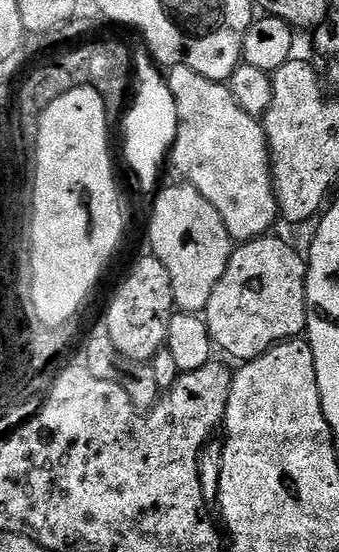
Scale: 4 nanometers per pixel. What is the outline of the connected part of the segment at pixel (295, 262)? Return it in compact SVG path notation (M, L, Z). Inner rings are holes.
M274 234L257 236L253 240L238 243L229 255L227 270L223 270L223 278L215 285L211 294L211 302L207 302L203 319L211 334L214 345L221 348L237 362L254 360L271 350L284 340L296 340L306 331L307 306L305 305L305 269L307 260L301 256L285 240Z

